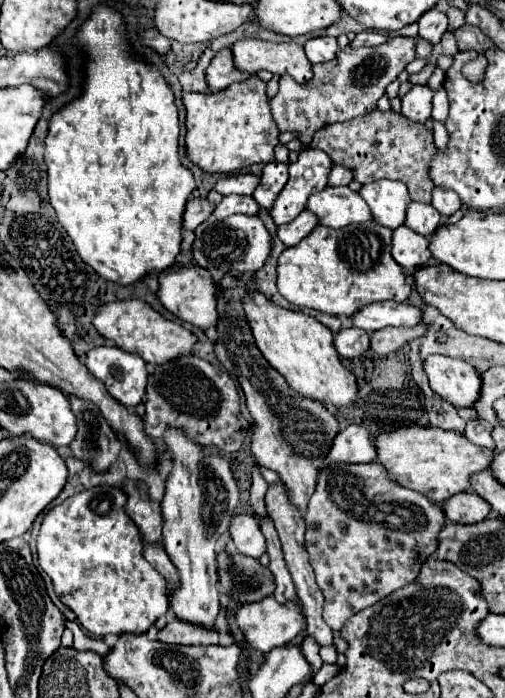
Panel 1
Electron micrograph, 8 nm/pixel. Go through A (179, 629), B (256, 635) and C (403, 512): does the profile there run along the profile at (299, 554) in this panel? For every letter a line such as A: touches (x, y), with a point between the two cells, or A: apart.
A: apart
B: touches (303, 613)
C: touches (315, 578)

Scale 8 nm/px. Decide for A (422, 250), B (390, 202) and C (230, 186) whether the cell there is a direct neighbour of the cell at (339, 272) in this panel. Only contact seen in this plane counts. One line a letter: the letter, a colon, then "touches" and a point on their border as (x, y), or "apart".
A: touches (393, 257)
B: touches (381, 224)
C: apart

